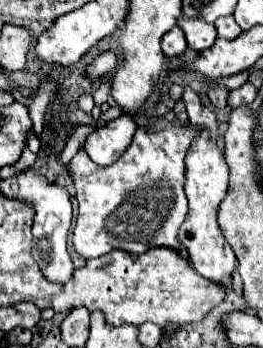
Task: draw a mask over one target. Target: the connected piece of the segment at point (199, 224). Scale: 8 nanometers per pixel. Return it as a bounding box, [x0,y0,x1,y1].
[179,86,235,286]

